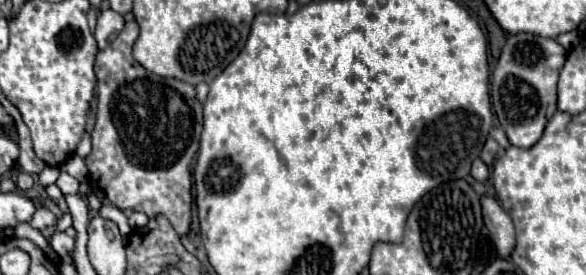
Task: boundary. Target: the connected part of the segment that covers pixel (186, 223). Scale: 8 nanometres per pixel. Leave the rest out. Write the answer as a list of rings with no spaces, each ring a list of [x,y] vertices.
[[[128,21],[114,43],[96,55],[98,105],[92,129],[92,151],[84,157],[84,163],[90,173],[90,183],[102,189],[114,207],[122,211],[142,211],[152,219],[164,215],[178,235],[186,235],[192,223],[192,161],[202,133],[202,103],[196,99],[194,87],[180,79],[156,79],[156,75],[150,73],[150,83],[146,83],[146,69],[132,57],[132,45],[138,39],[138,33],[138,23]]]

